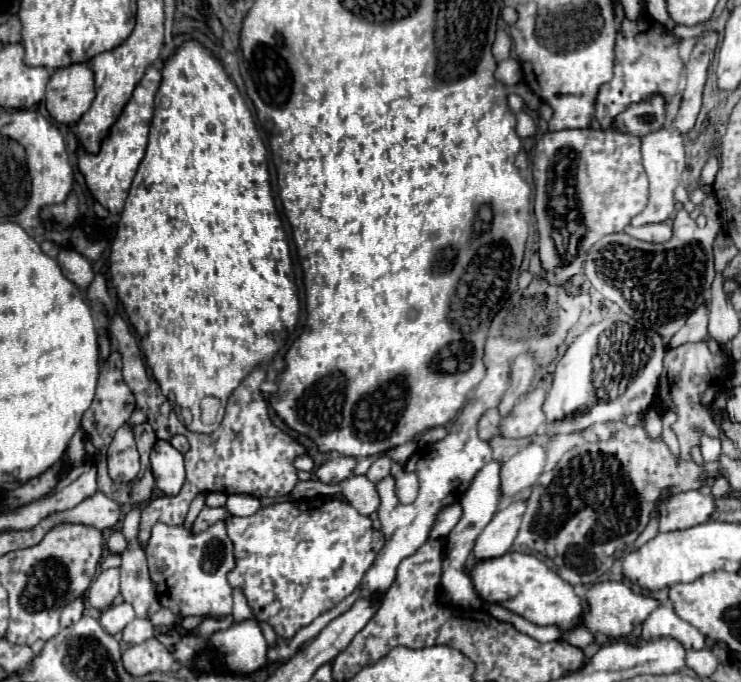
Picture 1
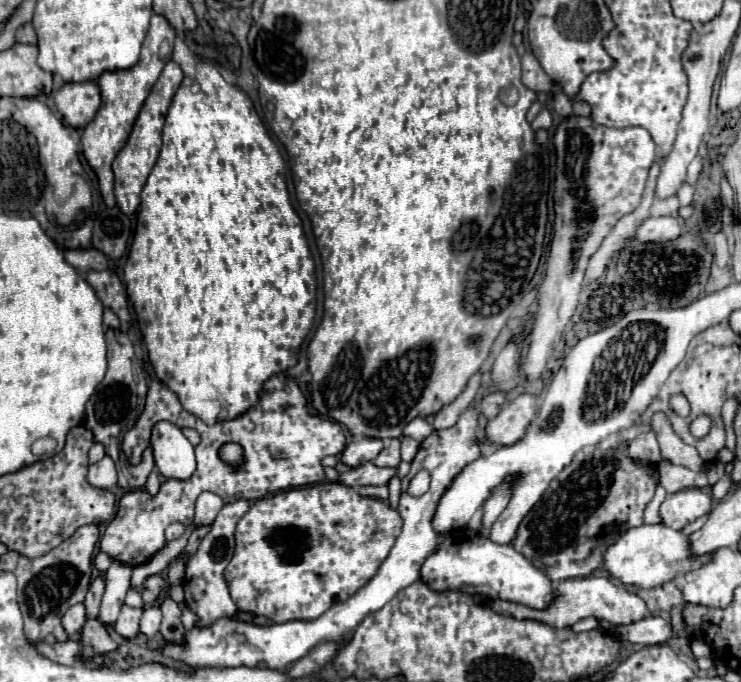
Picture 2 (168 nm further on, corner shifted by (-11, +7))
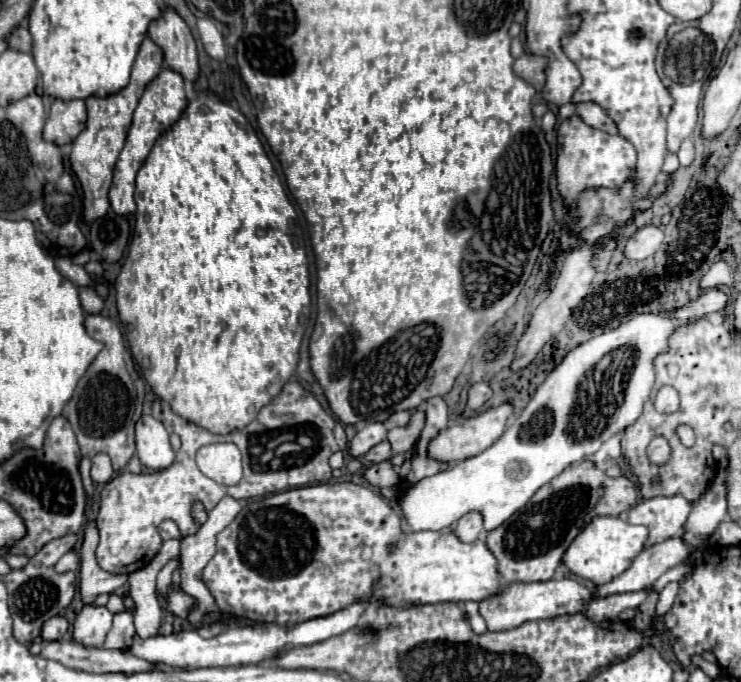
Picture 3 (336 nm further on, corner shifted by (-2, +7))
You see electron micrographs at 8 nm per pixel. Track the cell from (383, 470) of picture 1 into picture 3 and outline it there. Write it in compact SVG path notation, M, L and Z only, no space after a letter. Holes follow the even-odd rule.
M384 440L384 442L376 444L374 448L370 448L370 450L362 456L362 460L364 460L366 464L378 464L378 462L388 460L388 458L390 458L390 454L392 454L390 442L388 442L388 440Z

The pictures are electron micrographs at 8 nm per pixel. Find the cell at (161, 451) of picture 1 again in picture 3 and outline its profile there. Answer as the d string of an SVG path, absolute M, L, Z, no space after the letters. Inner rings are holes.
M142 414L136 422L136 454L148 470L162 470L174 462L168 432L160 420Z

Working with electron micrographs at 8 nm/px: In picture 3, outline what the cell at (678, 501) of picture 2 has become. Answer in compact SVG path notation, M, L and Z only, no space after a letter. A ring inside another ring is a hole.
M654 496L638 502L626 512L628 524L642 524L648 528L646 548L680 536L690 514L690 504L682 496Z

